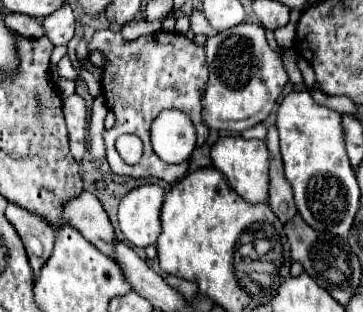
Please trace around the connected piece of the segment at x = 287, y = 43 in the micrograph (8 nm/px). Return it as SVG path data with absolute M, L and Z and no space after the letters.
M287 24L283 28L277 28L275 30L275 40L277 40L277 46L279 48L291 48L293 42L295 42L295 24Z

